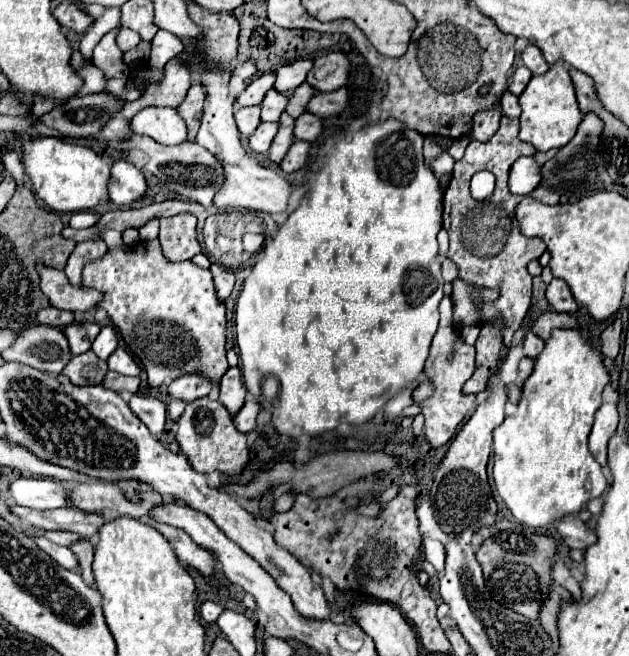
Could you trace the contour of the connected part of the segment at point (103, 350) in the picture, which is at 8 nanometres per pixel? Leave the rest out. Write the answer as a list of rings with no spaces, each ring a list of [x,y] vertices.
[[[104,326],[104,328],[100,330],[100,334],[98,334],[98,338],[94,340],[92,350],[94,350],[94,354],[96,354],[98,358],[106,360],[106,358],[116,350],[116,346],[118,346],[116,330],[114,330],[112,326]]]

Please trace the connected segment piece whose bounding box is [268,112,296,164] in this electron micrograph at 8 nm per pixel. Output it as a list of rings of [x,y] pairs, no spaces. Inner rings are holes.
[[[284,112],[282,118],[280,118],[280,130],[278,130],[278,136],[274,138],[272,148],[270,148],[270,152],[268,152],[270,160],[276,162],[276,164],[282,162],[282,158],[288,154],[288,148],[294,144],[294,136],[292,136],[294,122],[296,122],[296,120],[294,120],[292,116],[288,116],[286,112]]]

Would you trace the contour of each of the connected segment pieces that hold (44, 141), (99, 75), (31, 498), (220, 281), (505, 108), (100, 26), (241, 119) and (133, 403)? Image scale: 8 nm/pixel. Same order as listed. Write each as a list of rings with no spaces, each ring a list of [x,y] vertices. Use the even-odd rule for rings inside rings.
[[[40,138],[40,140],[26,140],[22,144],[24,152],[24,166],[26,174],[32,180],[34,192],[46,202],[46,206],[54,212],[84,212],[92,210],[102,202],[108,202],[108,180],[110,180],[110,166],[106,166],[106,158],[96,154],[92,148],[80,144],[68,144],[58,138]]]
[[[86,66],[86,68],[78,70],[78,72],[80,72],[80,78],[84,78],[84,88],[82,88],[80,96],[106,90],[106,76],[104,76],[104,72],[100,72],[100,68]]]
[[[18,478],[10,484],[10,496],[14,504],[36,510],[68,506],[68,490],[62,482],[56,480]]]
[[[216,264],[210,266],[210,272],[214,274],[214,288],[216,288],[216,294],[220,298],[220,302],[226,304],[232,288],[234,288],[234,272],[228,272]]]
[[[508,90],[504,92],[502,100],[500,100],[500,106],[502,106],[502,112],[504,116],[508,118],[518,118],[520,116],[520,104],[518,104],[518,98]]]
[[[110,8],[110,10],[106,10],[106,12],[94,22],[94,26],[86,32],[86,36],[82,38],[82,40],[84,40],[84,42],[80,44],[82,54],[90,60],[90,58],[92,58],[94,44],[98,44],[100,38],[102,38],[106,32],[110,32],[112,28],[116,28],[118,24],[120,24],[120,8]]]
[[[246,106],[236,110],[236,126],[244,136],[252,136],[252,132],[260,124],[260,106]]]
[[[130,396],[130,410],[148,426],[154,436],[160,436],[166,422],[166,404],[152,396]]]

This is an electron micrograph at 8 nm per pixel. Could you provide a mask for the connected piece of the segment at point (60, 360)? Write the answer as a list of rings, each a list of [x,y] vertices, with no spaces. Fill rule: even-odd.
[[[36,324],[24,328],[16,342],[6,352],[2,352],[2,358],[60,374],[72,360],[72,352],[62,330]]]

